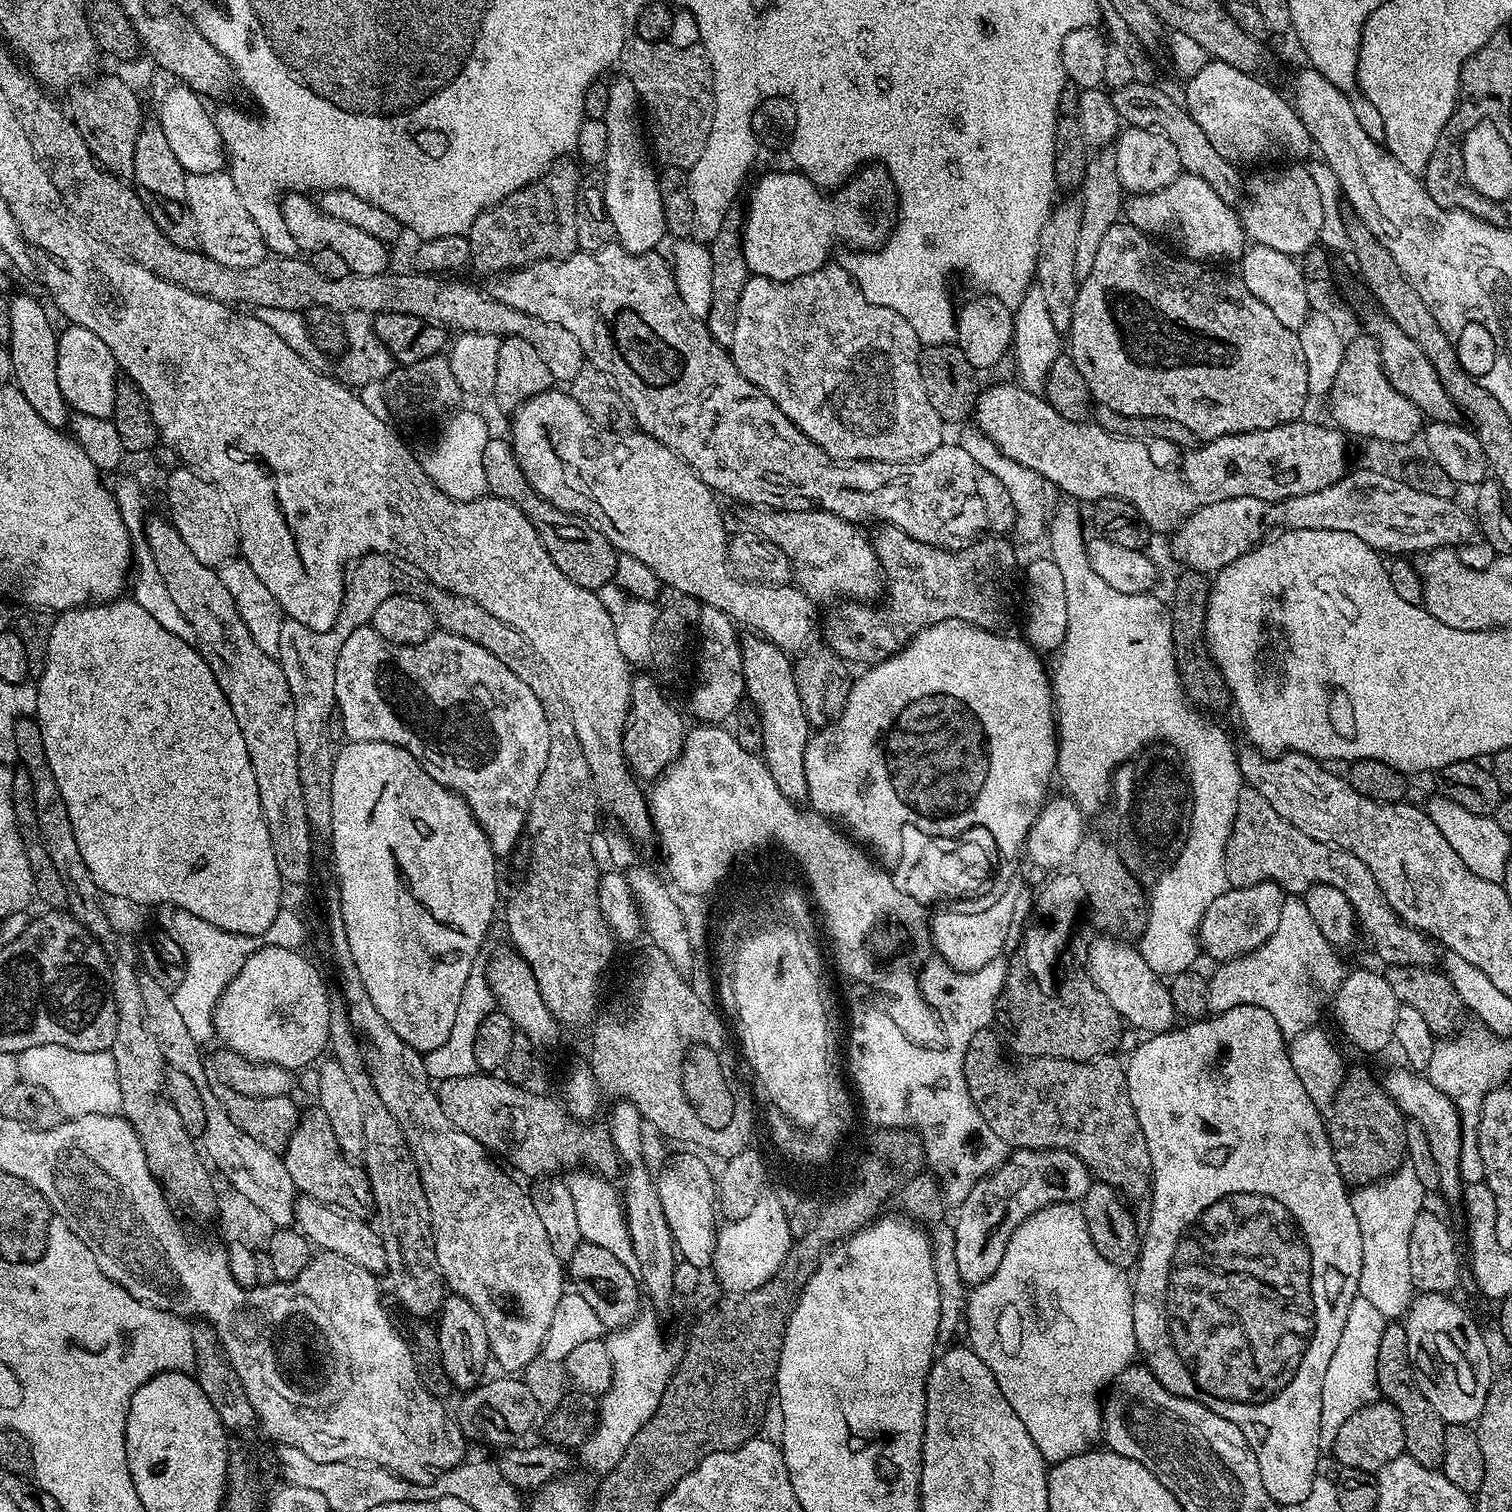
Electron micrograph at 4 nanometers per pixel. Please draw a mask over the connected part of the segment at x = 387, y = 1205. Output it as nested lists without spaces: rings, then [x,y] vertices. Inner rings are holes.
[[[333,1003],[330,1010],[328,1043],[331,1055],[342,1066],[346,1078],[350,1078],[354,1094],[358,1094],[358,1102],[362,1102],[364,1111],[362,1167],[372,1187],[375,1207],[377,1209],[380,1207],[388,1215],[387,1239],[384,1241],[388,1263],[387,1279],[392,1279],[396,1300],[404,1307],[403,1311],[407,1315],[413,1318],[435,1317],[446,1299],[446,1285],[444,1275],[440,1273],[438,1266],[436,1243],[432,1240],[432,1219],[424,1187],[420,1181],[420,1169],[416,1166],[415,1155],[404,1140],[396,1116],[390,1114],[390,1110],[386,1110],[386,1106],[374,1090],[365,1057],[362,1055],[361,1041],[350,1027],[348,1010],[343,1003]]]

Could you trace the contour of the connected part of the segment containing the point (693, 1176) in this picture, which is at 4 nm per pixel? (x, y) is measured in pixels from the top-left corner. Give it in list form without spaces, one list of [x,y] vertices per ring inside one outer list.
[[[680,1150],[657,1171],[654,1183],[658,1198],[662,1198],[662,1210],[666,1213],[666,1223],[676,1243],[680,1260],[690,1262],[701,1270],[711,1269],[716,1233],[718,1231],[718,1205],[716,1202],[716,1176],[708,1169],[703,1155],[692,1150]]]

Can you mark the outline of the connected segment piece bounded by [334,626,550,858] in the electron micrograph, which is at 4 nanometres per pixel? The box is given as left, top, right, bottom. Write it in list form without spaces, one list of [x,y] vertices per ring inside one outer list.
[[[365,626],[354,630],[354,634],[350,634],[346,642],[342,642],[342,650],[338,654],[338,662],[334,670],[334,694],[338,720],[339,723],[340,720],[344,723],[344,732],[348,735],[349,741],[386,742],[406,750],[424,767],[426,774],[434,778],[434,782],[458,793],[466,802],[466,806],[470,806],[474,818],[482,826],[496,857],[504,858],[515,850],[516,843],[522,840],[526,832],[528,807],[534,798],[534,790],[538,790],[538,778],[542,778],[542,770],[546,770],[546,754],[550,754],[550,726],[546,726],[546,714],[542,710],[542,702],[534,698],[534,690],[530,690],[530,686],[526,686],[526,682],[522,682],[522,678],[518,678],[514,670],[507,668],[503,662],[498,662],[498,658],[494,658],[490,650],[482,650],[482,646],[458,634],[437,630],[421,644],[395,644],[386,642],[382,634],[378,634],[370,626]]]

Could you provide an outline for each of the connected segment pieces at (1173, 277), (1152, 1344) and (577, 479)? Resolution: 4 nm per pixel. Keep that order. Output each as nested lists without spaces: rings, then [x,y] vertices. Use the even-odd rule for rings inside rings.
[[[1121,222],[1110,226],[1109,232],[1102,237],[1102,243],[1098,246],[1098,255],[1094,258],[1094,267],[1091,268],[1090,274],[1086,274],[1080,281],[1080,289],[1078,290],[1078,298],[1074,302],[1074,318],[1070,330],[1066,333],[1066,344],[1070,349],[1070,355],[1074,366],[1078,366],[1078,370],[1082,370],[1082,378],[1086,382],[1091,399],[1097,405],[1105,404],[1110,406],[1110,410],[1114,410],[1118,414],[1126,414],[1127,416],[1161,416],[1162,418],[1174,418],[1174,422],[1182,422],[1182,426],[1186,426],[1186,430],[1190,430],[1201,441],[1207,442],[1209,440],[1216,440],[1220,436],[1229,436],[1230,434],[1238,434],[1239,432],[1253,432],[1254,430],[1266,430],[1274,426],[1282,426],[1288,424],[1292,420],[1301,419],[1305,415],[1304,407],[1310,401],[1310,393],[1308,390],[1308,371],[1306,370],[1306,354],[1302,354],[1302,342],[1300,341],[1300,334],[1297,329],[1287,328],[1282,326],[1282,322],[1278,322],[1278,317],[1271,310],[1268,309],[1262,302],[1258,302],[1258,298],[1254,298],[1254,294],[1250,294],[1250,290],[1246,290],[1244,281],[1240,279],[1239,275],[1232,274],[1227,276],[1224,272],[1196,272],[1198,268],[1197,261],[1187,258],[1179,258],[1175,260],[1172,256],[1164,256],[1164,252],[1159,248],[1161,245],[1157,243],[1153,237],[1145,236],[1143,232],[1139,232],[1134,225]]]
[[[1243,1004],[1183,1026],[1185,1028],[1176,1026],[1169,1031],[1149,1035],[1126,1060],[1130,1102],[1134,1106],[1134,1114],[1138,1114],[1138,1126],[1142,1126],[1142,1134],[1146,1134],[1152,1163],[1152,1213],[1148,1216],[1148,1229],[1145,1227],[1142,1232],[1140,1258],[1134,1268],[1132,1286],[1136,1351],[1154,1378],[1158,1378],[1170,1394],[1202,1402],[1202,1406],[1214,1410],[1214,1414],[1222,1414],[1226,1422],[1234,1422],[1234,1426],[1242,1430],[1246,1442],[1252,1447],[1254,1458],[1258,1458],[1262,1486],[1266,1486],[1266,1494],[1270,1494],[1276,1504],[1283,1506],[1302,1502],[1310,1495],[1310,1486],[1314,1486],[1318,1475],[1316,1467],[1320,1464],[1322,1449],[1322,1378],[1326,1378],[1330,1358],[1337,1349],[1350,1304],[1358,1295],[1362,1234],[1358,1230],[1358,1218],[1354,1218],[1349,1185],[1345,1184],[1332,1153],[1328,1125],[1325,1117],[1320,1117],[1321,1105],[1314,1103],[1310,1094],[1306,1094],[1306,1086],[1302,1086],[1290,1062],[1288,1041],[1282,1030],[1278,1030],[1274,1017],[1262,1010],[1262,1006]]]
[[[549,390],[530,398],[511,417],[512,452],[518,458],[520,469],[526,474],[532,489],[547,500],[554,501],[563,512],[571,512],[573,516],[595,524],[614,545],[617,553],[644,562],[665,589],[673,588],[673,593],[689,596],[699,600],[701,605],[722,610],[737,625],[744,627],[745,624],[749,633],[761,636],[789,654],[807,649],[808,639],[816,628],[817,601],[811,600],[803,590],[791,583],[771,586],[750,584],[733,572],[728,560],[730,532],[724,529],[721,501],[717,493],[702,482],[700,475],[653,436],[639,430],[613,430],[595,424],[571,394],[556,391]]]

